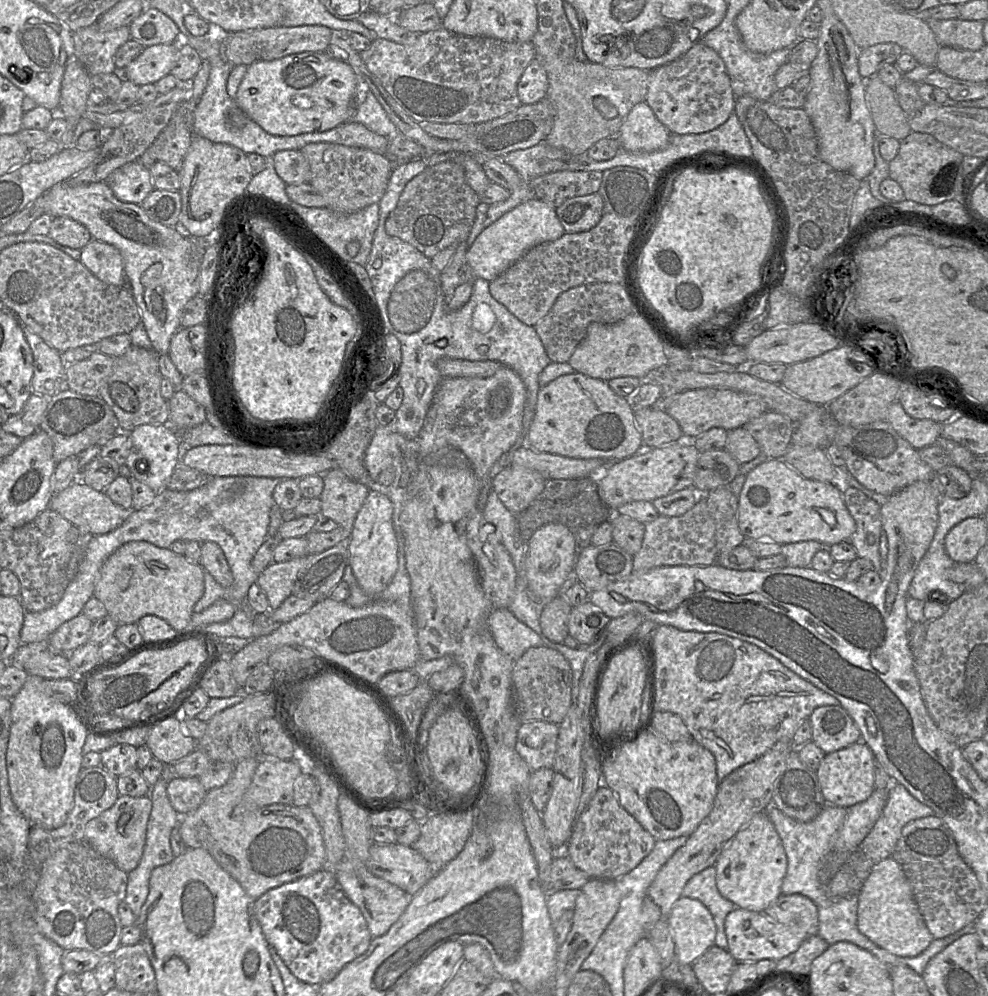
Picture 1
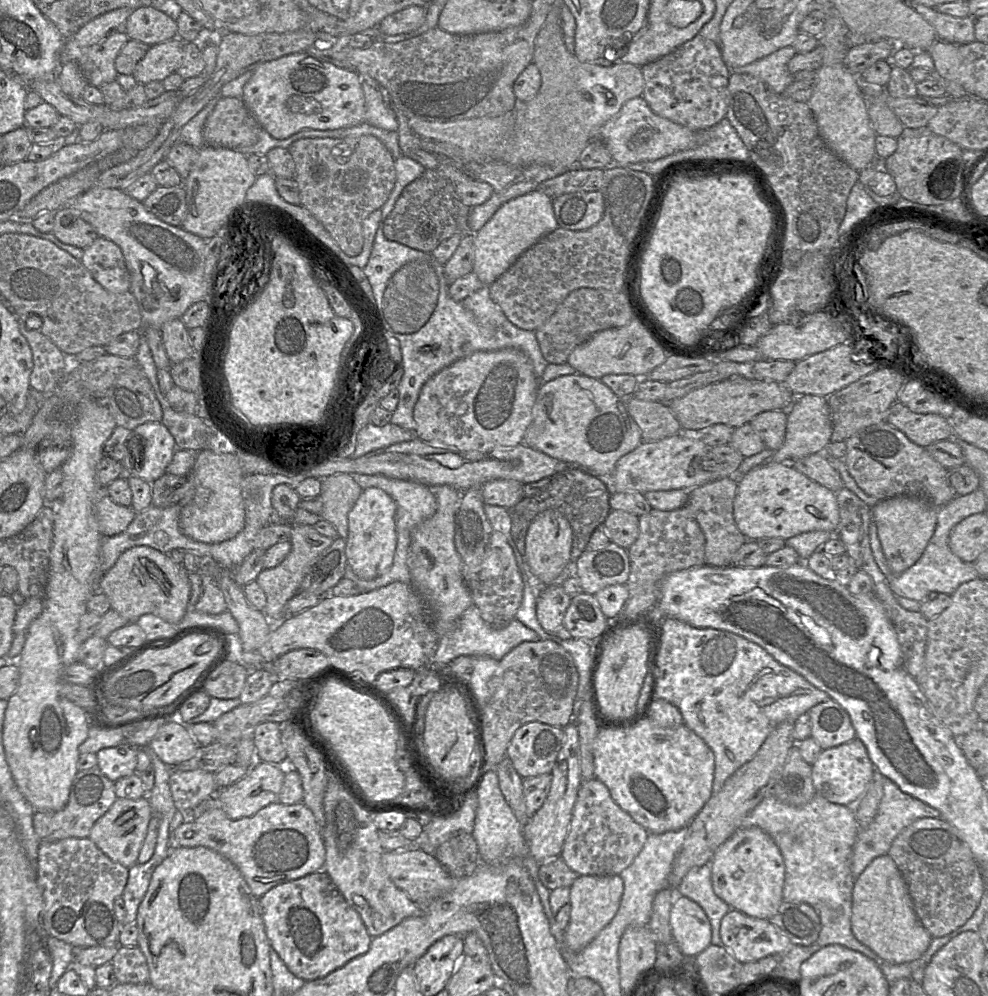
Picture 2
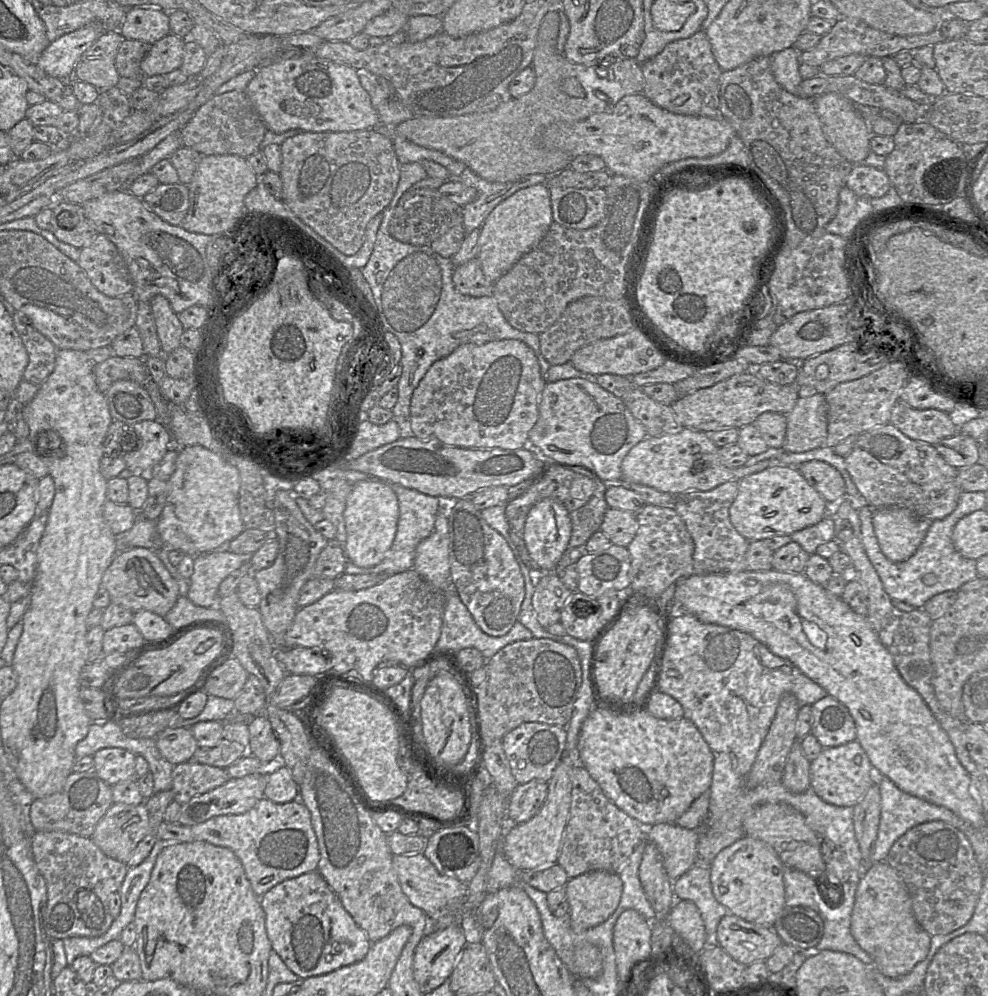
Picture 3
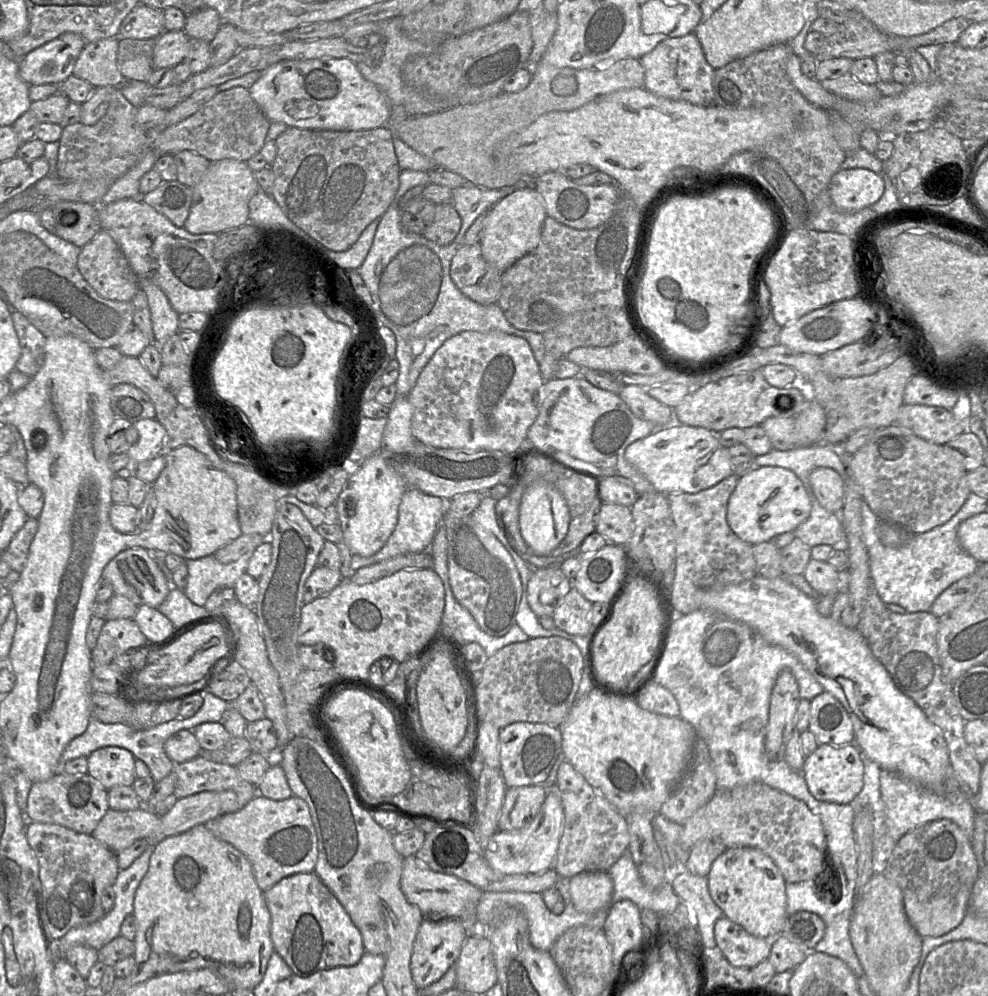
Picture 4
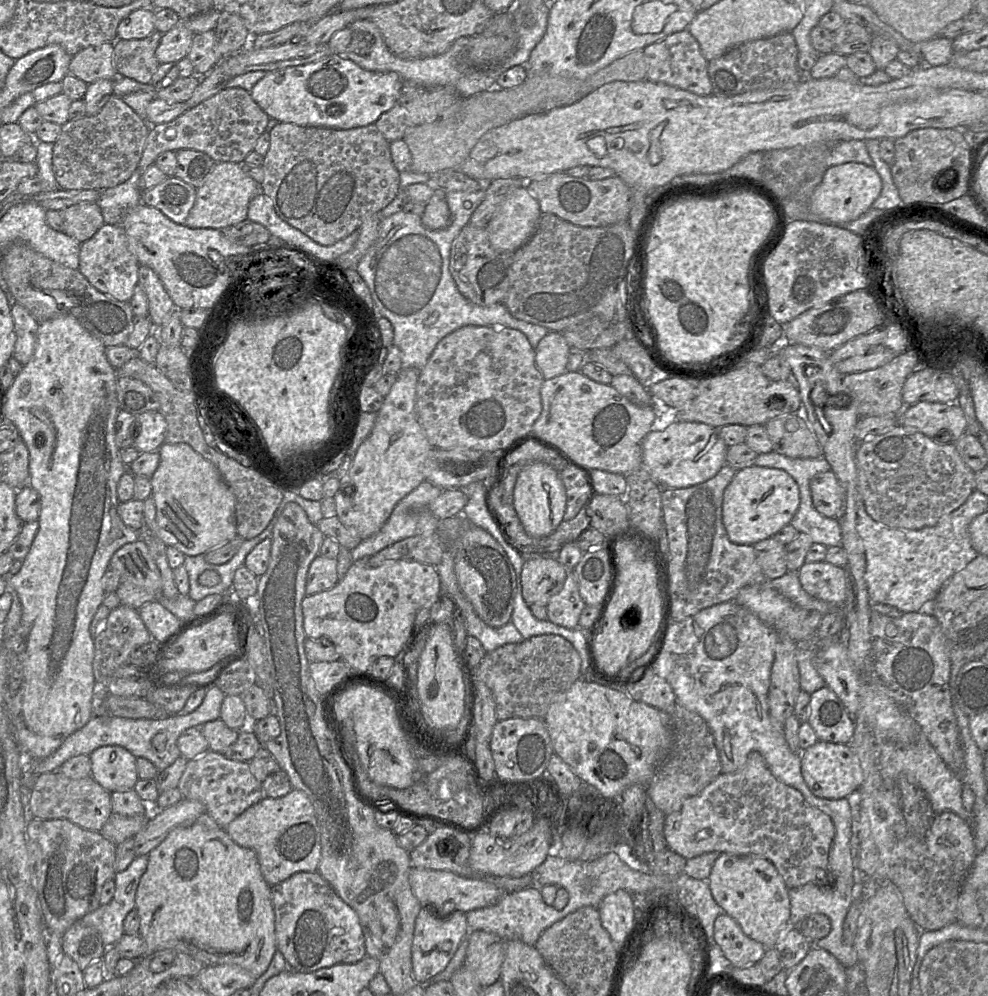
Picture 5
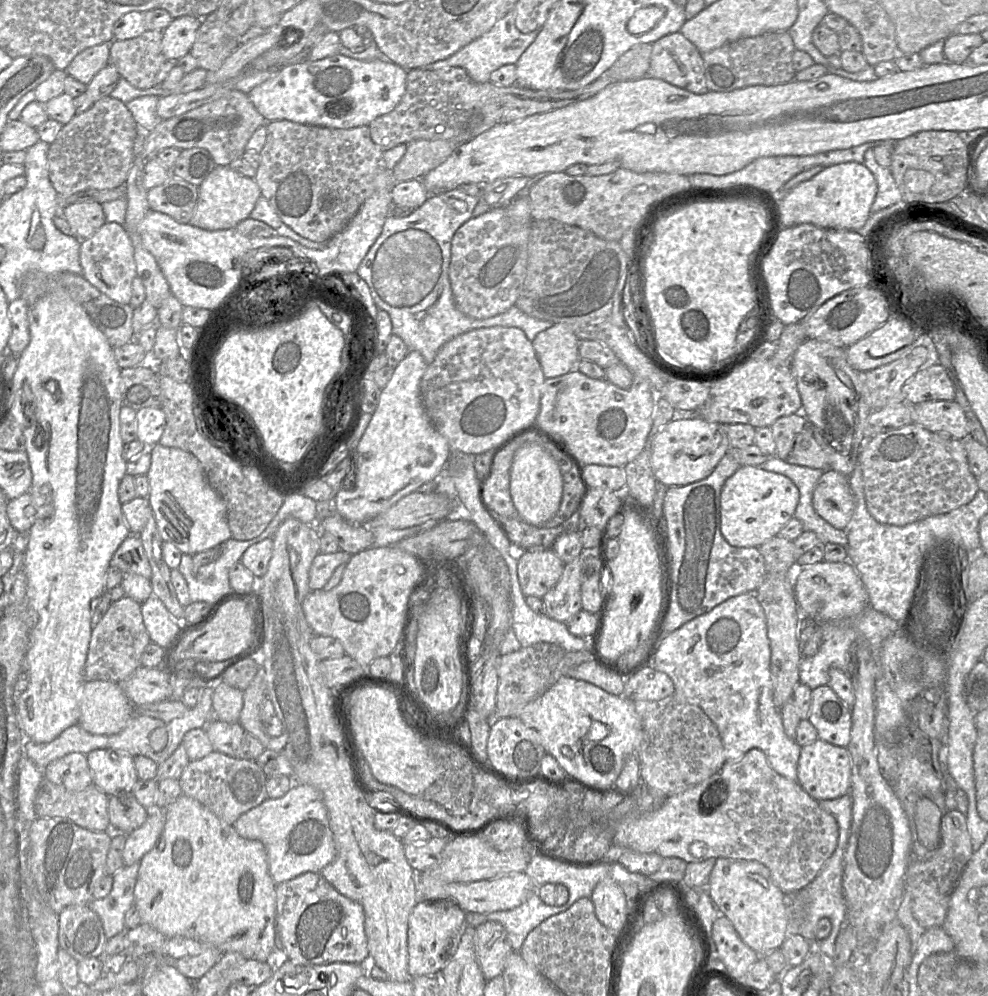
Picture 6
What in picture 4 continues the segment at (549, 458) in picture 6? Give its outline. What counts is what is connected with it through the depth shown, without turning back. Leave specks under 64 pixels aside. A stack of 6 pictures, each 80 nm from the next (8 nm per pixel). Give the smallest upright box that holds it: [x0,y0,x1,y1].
[519,482,571,555]

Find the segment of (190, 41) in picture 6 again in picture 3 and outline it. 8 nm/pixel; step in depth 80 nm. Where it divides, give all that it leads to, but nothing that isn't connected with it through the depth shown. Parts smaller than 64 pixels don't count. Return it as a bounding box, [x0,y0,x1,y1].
[140,33,185,76]

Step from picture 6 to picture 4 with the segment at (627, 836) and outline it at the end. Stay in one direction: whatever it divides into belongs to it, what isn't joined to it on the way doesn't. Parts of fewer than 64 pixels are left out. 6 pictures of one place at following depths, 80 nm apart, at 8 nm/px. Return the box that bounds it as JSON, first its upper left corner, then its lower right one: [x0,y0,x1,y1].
[681,783,827,883]

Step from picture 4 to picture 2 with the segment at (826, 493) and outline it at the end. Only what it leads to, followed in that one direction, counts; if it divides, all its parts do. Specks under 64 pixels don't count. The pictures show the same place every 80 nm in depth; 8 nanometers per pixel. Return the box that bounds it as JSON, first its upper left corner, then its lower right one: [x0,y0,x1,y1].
[789,453,844,493]

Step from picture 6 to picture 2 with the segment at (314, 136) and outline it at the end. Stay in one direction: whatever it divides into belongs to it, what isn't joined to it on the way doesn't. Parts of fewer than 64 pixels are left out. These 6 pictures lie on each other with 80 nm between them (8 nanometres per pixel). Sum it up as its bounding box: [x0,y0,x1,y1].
[288,135,396,256]

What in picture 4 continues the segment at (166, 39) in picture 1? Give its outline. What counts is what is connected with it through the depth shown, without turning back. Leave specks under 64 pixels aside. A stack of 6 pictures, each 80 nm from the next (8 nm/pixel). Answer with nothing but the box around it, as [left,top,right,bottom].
[118,4,164,39]

